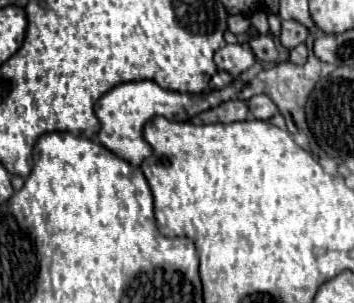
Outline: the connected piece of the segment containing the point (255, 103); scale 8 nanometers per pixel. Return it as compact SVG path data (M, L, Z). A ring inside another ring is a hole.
M266 94L252 96L252 98L248 100L248 108L250 108L250 114L252 114L256 120L270 120L272 116L278 114L276 104L274 104Z

